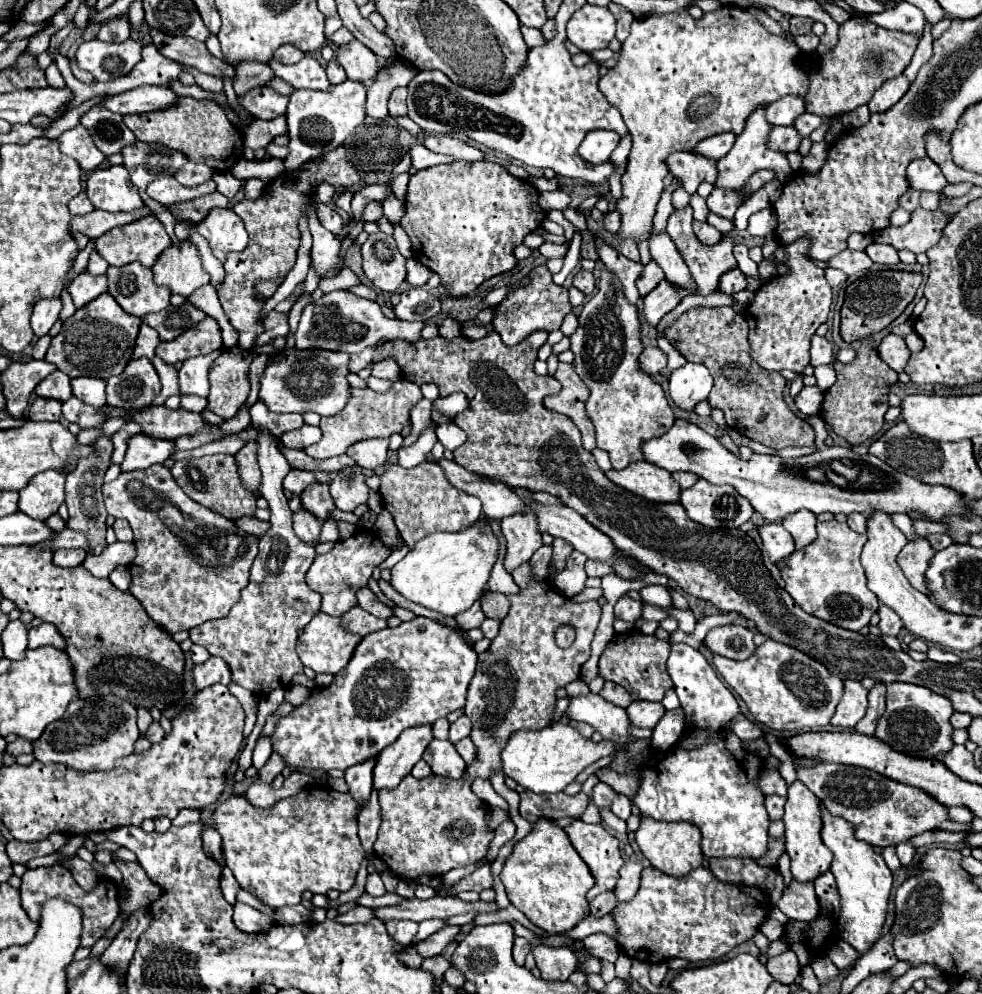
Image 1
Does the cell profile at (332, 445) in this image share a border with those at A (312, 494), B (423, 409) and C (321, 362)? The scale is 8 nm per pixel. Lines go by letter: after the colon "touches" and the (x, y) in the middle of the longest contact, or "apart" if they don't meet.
A: apart
B: touches (413, 407)
C: touches (343, 407)

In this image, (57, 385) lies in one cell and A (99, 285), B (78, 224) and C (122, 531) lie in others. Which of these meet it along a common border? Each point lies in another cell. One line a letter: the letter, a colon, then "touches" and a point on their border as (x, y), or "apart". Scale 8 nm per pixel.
A: apart
B: apart
C: apart

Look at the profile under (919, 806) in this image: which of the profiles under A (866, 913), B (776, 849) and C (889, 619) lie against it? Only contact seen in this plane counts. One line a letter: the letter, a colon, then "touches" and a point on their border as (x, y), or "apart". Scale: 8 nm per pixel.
A: touches (851, 824)
B: apart
C: apart

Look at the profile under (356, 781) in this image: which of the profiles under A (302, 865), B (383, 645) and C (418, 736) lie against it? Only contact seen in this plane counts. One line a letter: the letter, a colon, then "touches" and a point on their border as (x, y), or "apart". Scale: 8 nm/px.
A: touches (354, 800)
B: touches (360, 762)
C: touches (372, 773)

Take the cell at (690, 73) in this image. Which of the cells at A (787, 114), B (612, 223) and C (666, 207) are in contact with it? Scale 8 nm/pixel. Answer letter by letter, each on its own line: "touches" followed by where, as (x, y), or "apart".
A: touches (785, 95)
B: touches (620, 220)
C: touches (655, 212)

